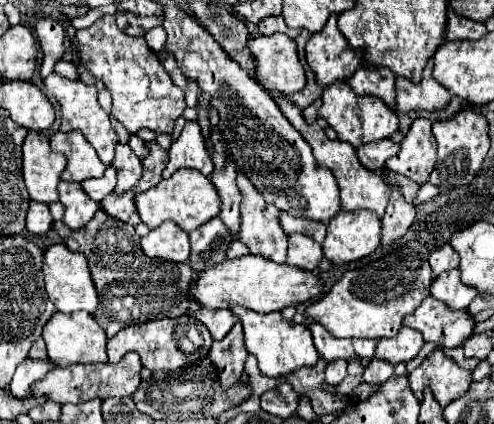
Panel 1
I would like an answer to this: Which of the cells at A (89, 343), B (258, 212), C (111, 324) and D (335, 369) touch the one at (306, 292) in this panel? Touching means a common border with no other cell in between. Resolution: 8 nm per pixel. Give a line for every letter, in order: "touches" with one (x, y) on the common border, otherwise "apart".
A: apart
B: touches (267, 257)
C: touches (189, 288)
D: apart

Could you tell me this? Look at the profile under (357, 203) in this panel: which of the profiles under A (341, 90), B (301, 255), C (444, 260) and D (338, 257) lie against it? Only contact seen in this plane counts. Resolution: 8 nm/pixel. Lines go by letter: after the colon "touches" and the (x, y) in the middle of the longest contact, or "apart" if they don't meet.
A: touches (347, 143)
B: apart
C: apart
D: touches (362, 209)

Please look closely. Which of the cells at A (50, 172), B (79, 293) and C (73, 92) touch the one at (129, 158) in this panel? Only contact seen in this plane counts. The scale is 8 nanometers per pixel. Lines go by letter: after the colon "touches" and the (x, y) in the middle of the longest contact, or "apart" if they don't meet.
A: apart
B: apart
C: touches (114, 153)

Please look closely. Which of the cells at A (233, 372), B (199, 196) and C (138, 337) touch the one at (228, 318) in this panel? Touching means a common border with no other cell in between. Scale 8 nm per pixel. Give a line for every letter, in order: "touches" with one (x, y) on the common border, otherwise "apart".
A: touches (227, 332)
B: apart
C: touches (203, 325)

